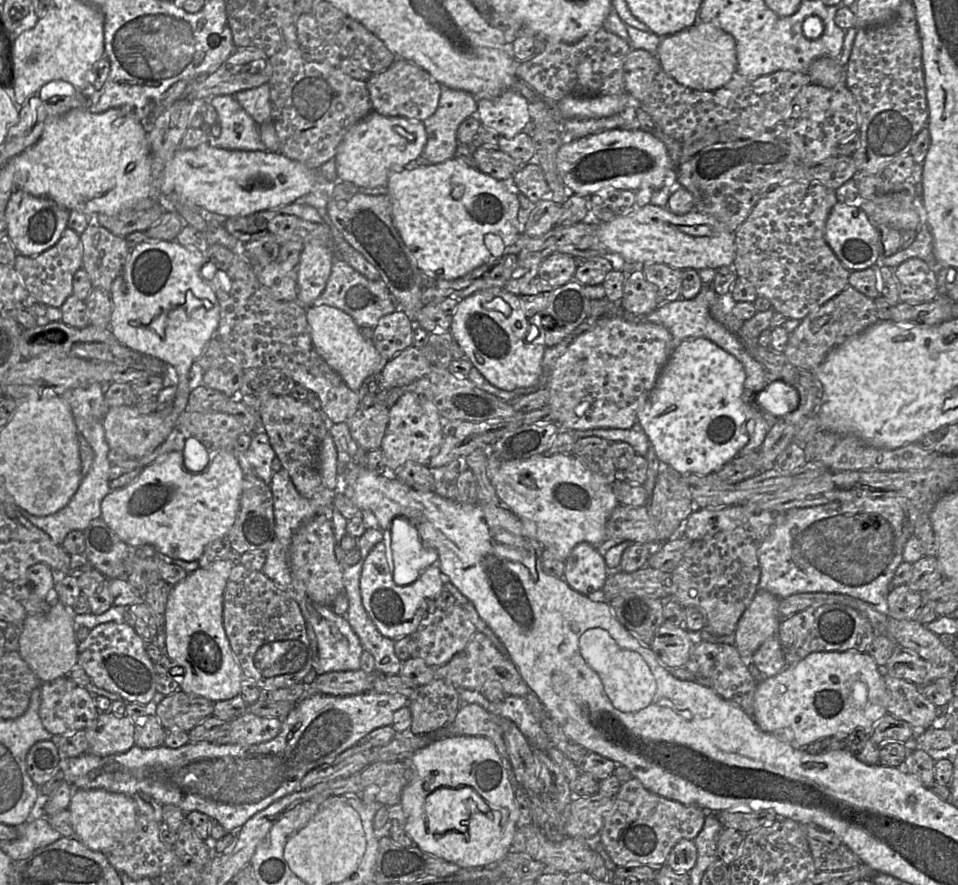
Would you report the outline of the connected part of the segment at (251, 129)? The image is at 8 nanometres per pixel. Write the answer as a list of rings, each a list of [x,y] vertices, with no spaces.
[[[220,95],[208,100],[218,114],[218,123],[221,126],[221,134],[218,138],[208,136],[209,144],[227,150],[239,151],[267,151],[261,141],[258,124],[244,110],[233,95]]]

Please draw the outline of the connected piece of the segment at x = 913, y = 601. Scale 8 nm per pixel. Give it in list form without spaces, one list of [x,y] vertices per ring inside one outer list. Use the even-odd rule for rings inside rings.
[[[907,584],[892,588],[887,596],[887,616],[898,620],[914,620],[923,605],[922,595]]]

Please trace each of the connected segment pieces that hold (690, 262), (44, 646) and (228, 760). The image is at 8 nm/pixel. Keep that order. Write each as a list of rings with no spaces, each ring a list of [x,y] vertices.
[[[649,203],[611,221],[599,222],[598,225],[600,241],[606,251],[614,254],[610,258],[614,270],[621,271],[625,262],[655,262],[680,270],[716,270],[721,266],[732,266],[736,256],[734,233],[715,218],[695,209],[677,215],[667,206],[660,207]]]
[[[55,600],[48,614],[28,614],[20,626],[19,653],[42,683],[68,676],[77,665],[79,642],[74,615],[72,607]]]
[[[364,692],[349,696],[333,696],[325,694],[314,694],[305,696],[297,702],[295,708],[289,713],[282,723],[280,733],[272,740],[257,745],[242,746],[239,744],[215,745],[209,742],[188,743],[177,749],[169,748],[166,745],[158,748],[141,748],[134,745],[130,750],[121,754],[109,755],[106,757],[99,757],[89,752],[75,757],[60,759],[59,769],[64,773],[64,780],[72,787],[73,792],[77,789],[103,789],[108,792],[125,794],[133,796],[138,792],[144,792],[153,797],[161,805],[172,804],[179,807],[185,813],[197,811],[208,815],[212,820],[216,820],[228,833],[238,832],[243,825],[258,812],[267,808],[273,802],[300,790],[299,785],[304,776],[311,770],[323,764],[332,762],[338,755],[345,750],[356,745],[362,738],[371,733],[373,730],[384,726],[391,726],[394,719],[394,713],[400,708],[408,705],[409,698],[402,694],[387,694]]]

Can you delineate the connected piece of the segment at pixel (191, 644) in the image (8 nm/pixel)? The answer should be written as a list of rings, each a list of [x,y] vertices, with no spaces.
[[[216,559],[206,568],[199,567],[172,586],[166,604],[164,629],[167,655],[184,669],[180,689],[189,695],[202,696],[213,702],[229,700],[241,695],[242,669],[232,651],[223,625],[224,591],[234,563],[229,559]]]

